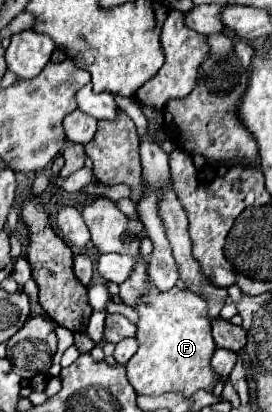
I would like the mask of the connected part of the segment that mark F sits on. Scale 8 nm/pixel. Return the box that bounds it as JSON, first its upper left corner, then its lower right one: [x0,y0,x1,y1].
[120,260,216,396]

